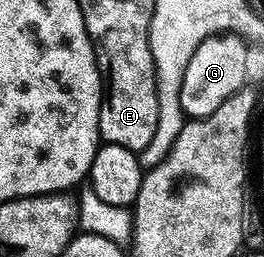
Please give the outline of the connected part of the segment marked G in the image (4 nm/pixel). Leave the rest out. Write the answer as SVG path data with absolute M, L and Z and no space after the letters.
M235 34L211 36L194 50L194 58L190 58L190 66L186 66L186 74L182 74L180 87L180 106L185 117L199 118L214 114L230 94L245 87L246 81L246 52L248 44Z

